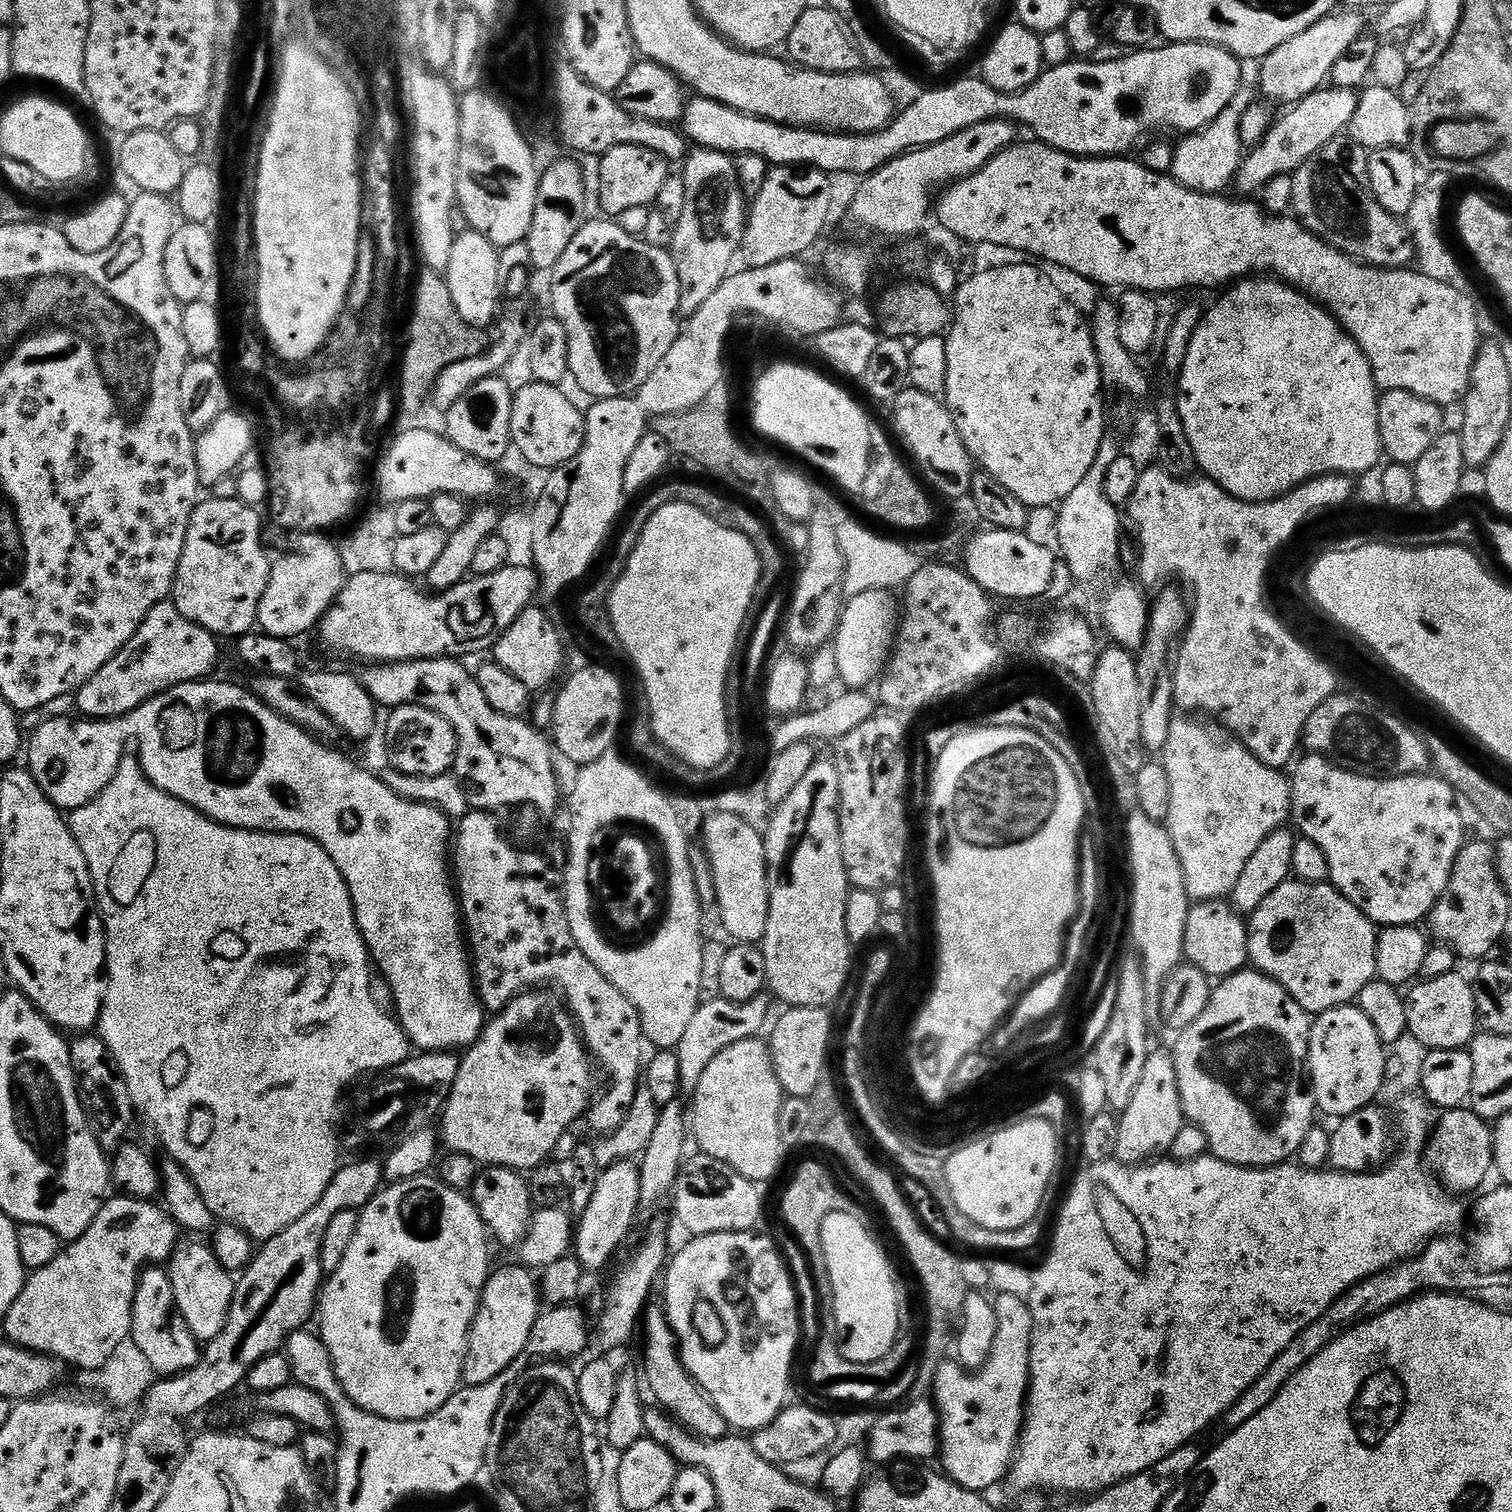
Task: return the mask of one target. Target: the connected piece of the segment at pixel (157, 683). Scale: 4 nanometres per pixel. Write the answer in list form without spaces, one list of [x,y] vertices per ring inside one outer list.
[[[165,602],[154,606],[154,610],[146,614],[142,626],[138,626],[134,638],[74,693],[74,701],[80,707],[79,715],[90,720],[118,719],[158,694],[209,679],[220,660],[220,644],[213,632],[190,622],[175,604]]]

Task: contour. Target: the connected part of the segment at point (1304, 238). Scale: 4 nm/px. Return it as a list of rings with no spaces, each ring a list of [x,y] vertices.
[[[1017,142],[1012,145],[1011,148],[1007,148],[1004,152],[999,152],[993,160],[986,162],[986,166],[982,166],[982,170],[978,170],[974,174],[970,174],[965,180],[958,180],[954,184],[949,184],[939,193],[938,199],[934,204],[934,215],[941,220],[943,226],[950,229],[953,234],[956,234],[960,240],[963,241],[965,245],[970,246],[970,244],[993,244],[996,248],[1009,248],[1012,252],[1029,252],[1032,257],[1037,261],[1043,262],[1045,265],[1057,264],[1060,268],[1065,268],[1068,272],[1073,272],[1076,276],[1081,276],[1084,280],[1093,280],[1096,284],[1105,284],[1108,288],[1116,288],[1115,290],[1135,290],[1137,292],[1151,292],[1153,294],[1161,294],[1160,292],[1176,292],[1179,288],[1220,288],[1223,289],[1225,286],[1231,286],[1245,278],[1259,277],[1261,274],[1267,274],[1269,277],[1275,278],[1277,280],[1283,280],[1285,284],[1290,285],[1291,288],[1297,288],[1298,291],[1303,292],[1305,296],[1310,297],[1315,300],[1317,304],[1321,304],[1325,310],[1332,315],[1334,319],[1337,320],[1343,326],[1344,331],[1347,332],[1350,338],[1354,338],[1354,342],[1362,350],[1362,354],[1366,354],[1366,358],[1370,363],[1372,363],[1372,373],[1376,379],[1377,389],[1381,393],[1389,392],[1390,390],[1406,390],[1410,394],[1418,394],[1418,398],[1426,398],[1430,402],[1439,404],[1441,406],[1449,406],[1448,404],[1459,405],[1463,401],[1465,392],[1468,391],[1468,383],[1470,382],[1470,374],[1472,373],[1472,367],[1474,366],[1474,358],[1480,352],[1480,346],[1482,343],[1482,335],[1480,330],[1480,321],[1478,319],[1478,313],[1472,309],[1472,304],[1467,300],[1465,293],[1458,289],[1452,288],[1443,282],[1436,282],[1432,278],[1428,278],[1426,274],[1420,272],[1419,270],[1409,270],[1408,268],[1373,268],[1371,264],[1361,264],[1359,260],[1351,260],[1346,254],[1342,254],[1334,246],[1330,246],[1325,240],[1320,240],[1313,232],[1309,232],[1299,220],[1293,218],[1288,214],[1273,214],[1265,210],[1259,203],[1251,204],[1251,199],[1240,198],[1244,200],[1231,200],[1228,194],[1213,194],[1211,192],[1192,192],[1186,186],[1182,186],[1176,180],[1173,180],[1171,175],[1155,172],[1154,170],[1147,167],[1147,165],[1141,162],[1139,159],[1128,160],[1132,158],[1125,158],[1124,156],[1071,156],[1069,152],[1059,152],[1058,149],[1052,148],[1049,144],[1042,144],[1039,142],[1031,142],[1032,144],[1023,144],[1023,142]]]

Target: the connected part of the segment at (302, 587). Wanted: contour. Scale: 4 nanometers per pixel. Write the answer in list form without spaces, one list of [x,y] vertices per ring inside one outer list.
[[[334,543],[316,544],[313,548],[304,548],[301,552],[292,552],[289,556],[278,559],[272,565],[272,573],[268,579],[266,590],[262,594],[260,603],[260,615],[258,617],[258,628],[263,635],[273,636],[291,641],[292,636],[300,636],[317,627],[321,618],[327,614],[336,603],[338,594],[344,589],[346,573],[343,566],[343,559],[340,557],[340,549]]]

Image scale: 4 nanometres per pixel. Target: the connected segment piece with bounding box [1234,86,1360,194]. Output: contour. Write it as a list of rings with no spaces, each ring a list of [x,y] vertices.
[[[1325,86],[1303,96],[1297,104],[1291,105],[1284,117],[1277,119],[1259,144],[1245,155],[1244,163],[1234,181],[1241,193],[1259,193],[1264,185],[1279,176],[1291,176],[1292,173],[1306,163],[1322,146],[1348,132],[1350,122],[1354,118],[1354,110],[1358,110],[1360,92],[1355,88],[1334,88]]]

